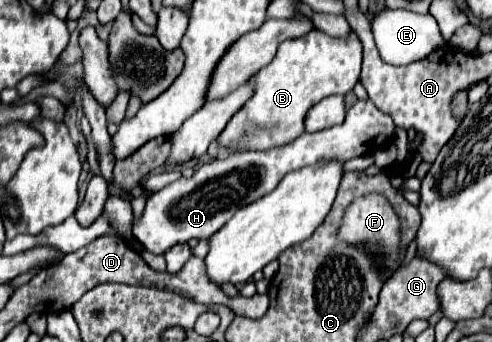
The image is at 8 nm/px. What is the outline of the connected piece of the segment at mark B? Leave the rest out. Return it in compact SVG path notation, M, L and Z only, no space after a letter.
M317 29L301 39L283 41L275 59L251 79L255 81L255 95L247 105L237 111L223 133L219 143L223 149L269 149L281 147L305 133L307 111L329 95L347 95L359 81L361 73L361 41L355 33L333 39Z

